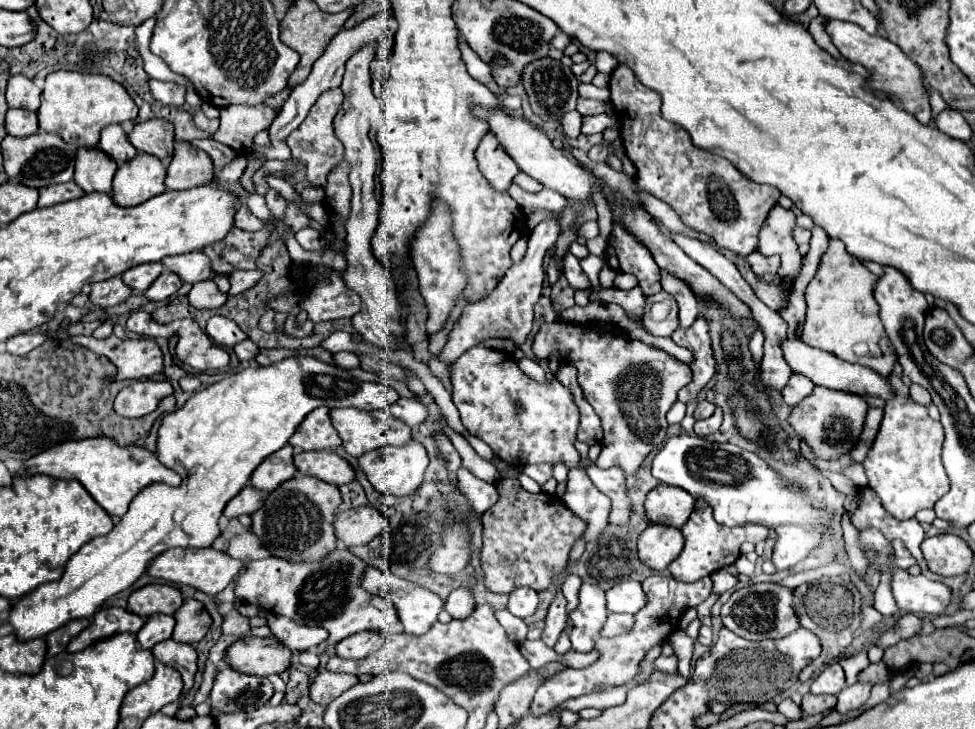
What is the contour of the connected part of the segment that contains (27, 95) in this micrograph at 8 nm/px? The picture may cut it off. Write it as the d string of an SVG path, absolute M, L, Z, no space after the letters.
M15 74L9 78L7 84L7 104L11 108L27 108L27 110L37 110L41 102L41 90L33 84L31 78L23 74Z

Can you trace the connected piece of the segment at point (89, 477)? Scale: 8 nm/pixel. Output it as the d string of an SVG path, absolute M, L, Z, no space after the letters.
M89 438L89 440L75 440L65 442L59 446L53 446L29 460L23 462L23 466L15 472L17 478L33 476L33 474L45 474L59 480L77 480L83 484L83 488L93 496L93 500L107 510L107 514L123 516L129 502L149 486L151 482L165 482L171 486L179 486L179 476L165 468L155 454L149 450L135 446L135 448L121 448L119 444L113 444L109 438Z

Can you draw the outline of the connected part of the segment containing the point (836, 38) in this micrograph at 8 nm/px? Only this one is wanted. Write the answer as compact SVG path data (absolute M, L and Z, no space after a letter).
M827 20L825 30L845 60L861 64L869 72L869 86L873 90L881 90L885 94L891 94L893 98L899 98L903 102L903 110L913 114L921 124L931 122L931 108L929 108L929 98L925 92L921 70L901 52L901 48L897 48L887 38L871 36L863 28L857 28L855 24L841 22L841 20Z

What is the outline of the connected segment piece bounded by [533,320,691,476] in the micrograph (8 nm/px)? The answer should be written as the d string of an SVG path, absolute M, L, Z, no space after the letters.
M555 320L551 324L545 324L537 332L533 350L539 360L547 360L549 354L553 354L555 350L561 352L561 360L573 360L575 368L579 370L579 380L581 380L585 398L589 400L589 404L593 406L593 410L597 412L597 416L603 422L605 434L603 434L603 442L601 442L601 454L595 464L599 468L619 466L625 470L627 476L633 476L633 472L637 472L637 468L641 466L641 460L663 444L667 428L669 428L665 414L677 400L677 392L683 386L687 386L691 380L689 366L659 348L647 346L639 340L631 340L631 338L627 338L611 328L599 326L599 324L567 324L567 322Z

